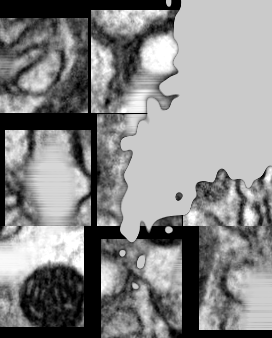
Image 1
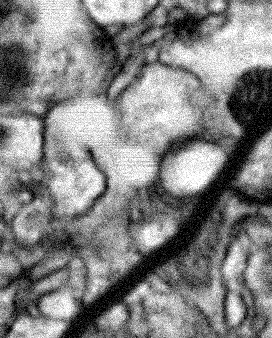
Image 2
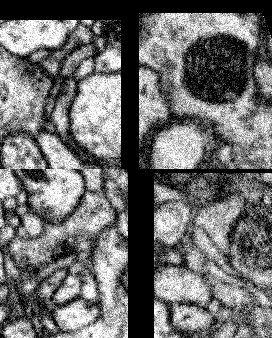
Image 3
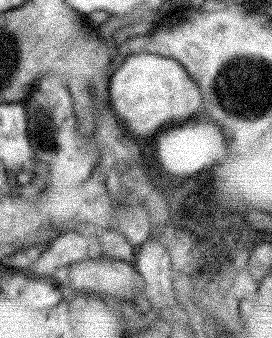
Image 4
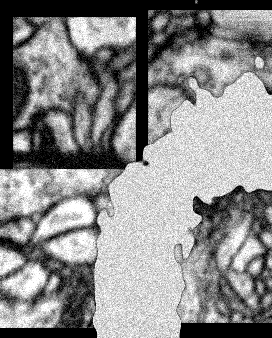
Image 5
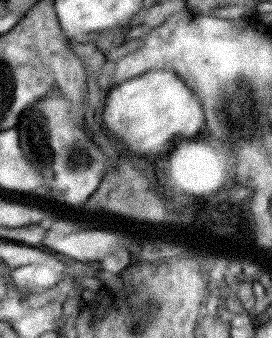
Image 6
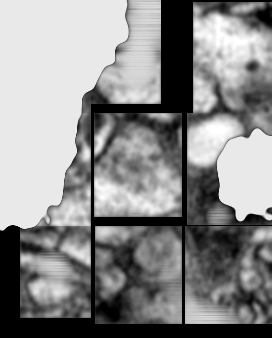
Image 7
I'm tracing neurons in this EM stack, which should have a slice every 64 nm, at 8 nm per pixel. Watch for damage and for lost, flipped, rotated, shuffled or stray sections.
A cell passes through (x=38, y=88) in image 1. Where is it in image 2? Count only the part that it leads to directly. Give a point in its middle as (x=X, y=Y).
(x=65, y=305)

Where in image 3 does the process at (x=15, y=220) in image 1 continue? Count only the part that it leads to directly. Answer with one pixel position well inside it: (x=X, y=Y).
(x=33, y=224)

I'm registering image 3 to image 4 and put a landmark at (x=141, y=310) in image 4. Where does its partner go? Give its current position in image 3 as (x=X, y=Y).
(x=202, y=305)

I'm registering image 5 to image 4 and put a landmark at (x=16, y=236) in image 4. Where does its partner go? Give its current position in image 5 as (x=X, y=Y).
(x=9, y=204)

